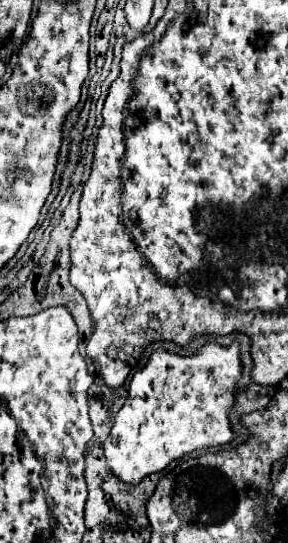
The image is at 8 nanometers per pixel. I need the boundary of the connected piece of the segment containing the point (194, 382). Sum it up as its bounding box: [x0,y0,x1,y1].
[104,343,242,485]

